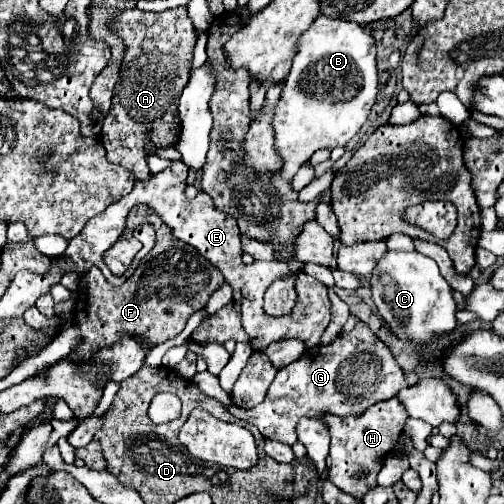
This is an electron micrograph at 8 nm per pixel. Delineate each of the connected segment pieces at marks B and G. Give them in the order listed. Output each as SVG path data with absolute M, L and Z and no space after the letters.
M318 16L298 40L298 52L276 106L276 148L284 158L282 176L292 178L320 148L346 146L368 120L378 96L376 44L372 30L356 22Z
M358 322L352 332L338 334L334 342L306 350L296 362L278 370L262 404L250 410L232 406L230 412L248 424L254 424L264 438L292 446L298 440L296 426L300 418L362 414L372 404L394 398L406 386L404 370L396 364L390 348L368 328L368 324Z

